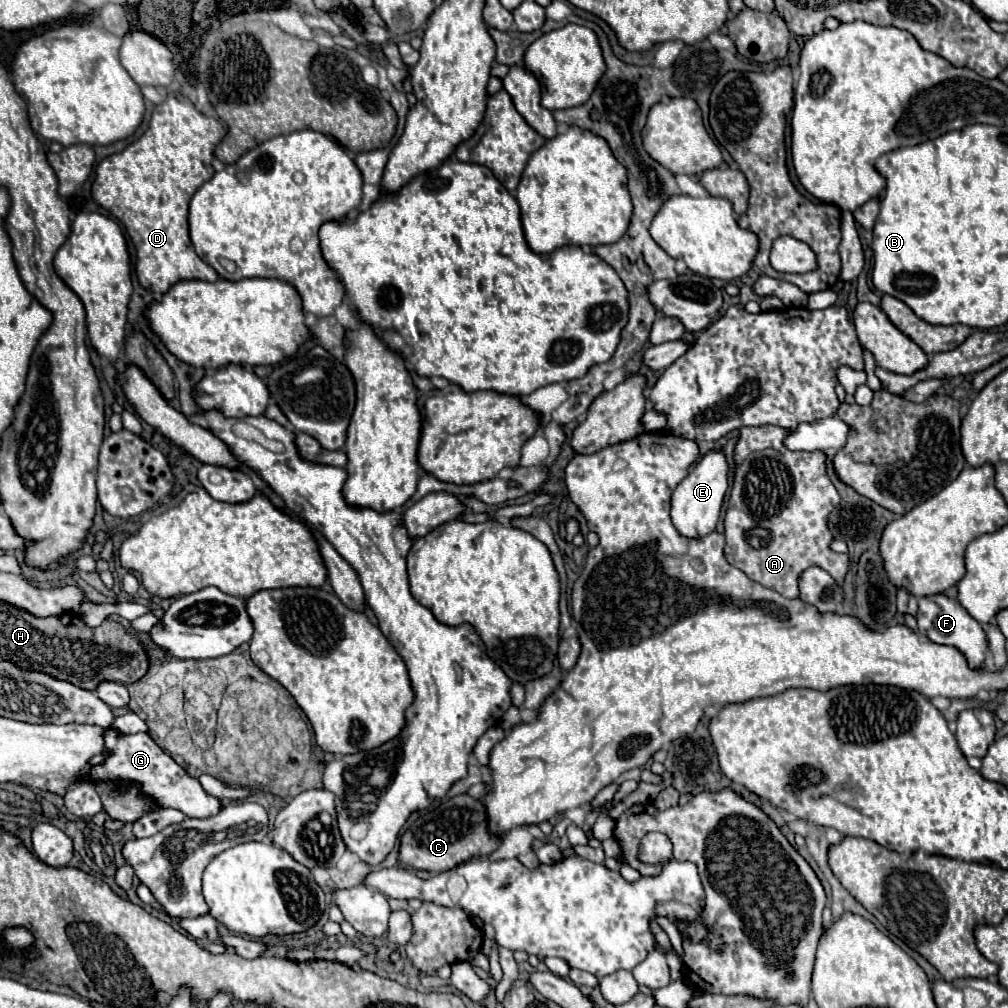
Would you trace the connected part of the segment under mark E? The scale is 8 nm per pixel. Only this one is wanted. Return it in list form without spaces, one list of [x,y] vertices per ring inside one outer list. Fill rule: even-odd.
[[[717,448],[717,450],[709,450],[695,464],[695,468],[689,472],[689,476],[677,486],[677,490],[673,492],[673,500],[671,500],[671,518],[673,518],[675,528],[683,536],[695,538],[695,536],[703,536],[703,534],[715,530],[715,524],[721,514],[723,496],[729,486],[727,478],[729,478],[729,462],[725,458],[725,452],[721,452]]]

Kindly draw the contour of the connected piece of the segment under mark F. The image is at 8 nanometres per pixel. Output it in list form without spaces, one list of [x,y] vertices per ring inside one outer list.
[[[943,594],[921,598],[919,612],[917,612],[917,624],[919,624],[919,634],[923,634],[927,640],[931,640],[935,644],[957,648],[965,656],[971,670],[983,668],[983,664],[987,660],[987,648],[989,648],[985,628],[977,620],[973,620],[969,616],[969,612],[965,608],[961,608],[961,604],[957,600],[951,600]]]

